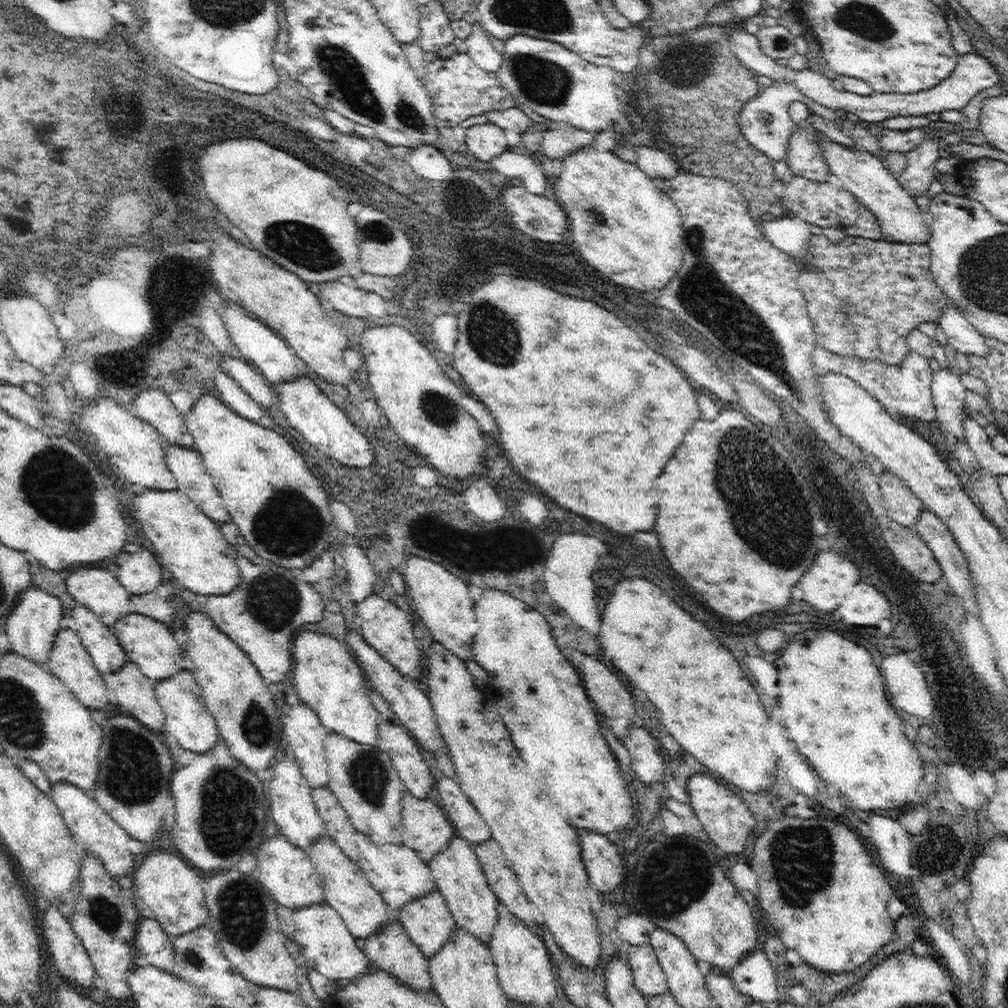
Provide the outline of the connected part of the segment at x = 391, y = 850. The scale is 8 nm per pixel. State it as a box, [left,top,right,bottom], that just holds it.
[356,837,439,914]

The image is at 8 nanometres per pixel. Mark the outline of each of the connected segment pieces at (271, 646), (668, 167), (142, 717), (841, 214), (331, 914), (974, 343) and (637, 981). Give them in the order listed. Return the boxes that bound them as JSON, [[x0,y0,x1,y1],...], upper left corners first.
[[205,556,323,685],[638,147,677,180],[106,662,166,738],[784,178,862,228],[292,904,370,985],[940,308,990,358],[627,945,669,1000]]

